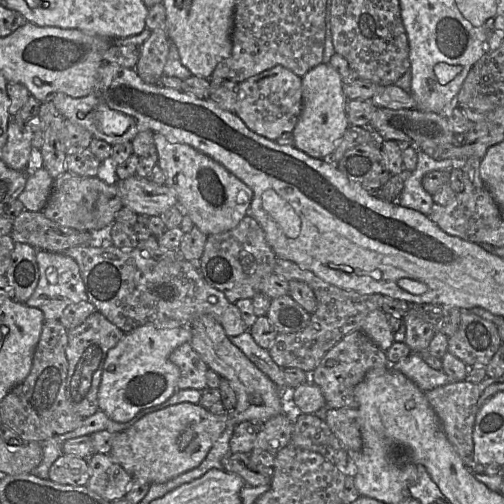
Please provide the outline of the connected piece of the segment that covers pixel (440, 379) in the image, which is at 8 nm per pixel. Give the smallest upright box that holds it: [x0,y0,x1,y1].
[390,353,451,392]

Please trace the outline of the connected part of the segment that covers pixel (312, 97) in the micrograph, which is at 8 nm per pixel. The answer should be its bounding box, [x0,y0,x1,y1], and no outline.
[292,63,349,159]

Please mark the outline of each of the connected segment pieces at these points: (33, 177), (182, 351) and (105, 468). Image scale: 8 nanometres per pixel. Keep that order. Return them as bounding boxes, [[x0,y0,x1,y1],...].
[[17,166,54,211],[169,342,209,391],[88,454,132,502]]

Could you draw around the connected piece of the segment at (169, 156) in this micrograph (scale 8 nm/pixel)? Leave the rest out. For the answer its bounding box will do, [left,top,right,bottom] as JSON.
[153,133,253,236]

